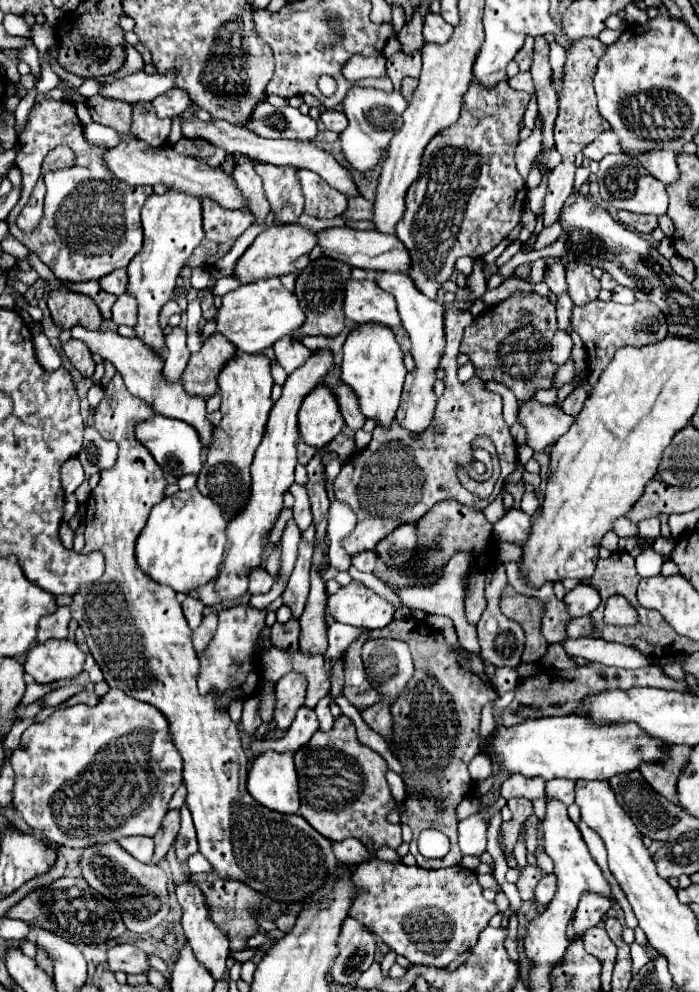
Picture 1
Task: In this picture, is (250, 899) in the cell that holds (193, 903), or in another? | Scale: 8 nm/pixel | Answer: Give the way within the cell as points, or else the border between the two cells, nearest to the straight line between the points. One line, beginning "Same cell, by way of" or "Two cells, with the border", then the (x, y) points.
Two cells, with the border (188, 875), (189, 883), (193, 883), (201, 891), (201, 895), (204, 895), (205, 907), (207, 907), (213, 923), (229, 939), (229, 950)

